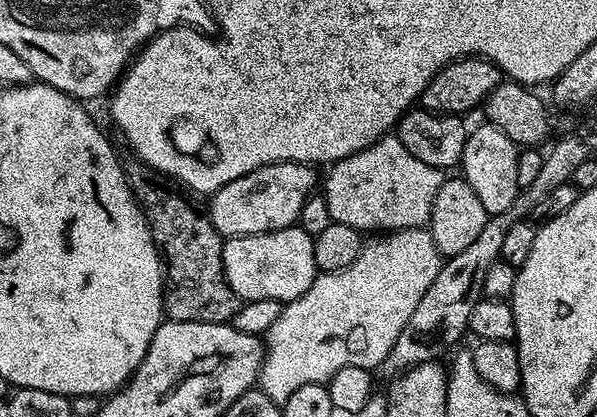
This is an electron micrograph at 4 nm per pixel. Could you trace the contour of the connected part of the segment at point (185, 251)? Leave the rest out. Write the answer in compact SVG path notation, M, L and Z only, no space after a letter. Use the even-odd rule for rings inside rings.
M146 188L140 192L140 203L146 220L150 224L150 233L154 244L164 261L164 312L171 320L180 322L212 322L224 324L233 321L238 313L240 301L226 281L222 265L222 246L224 237L214 229L209 215L205 211L197 212L188 201L166 188Z

